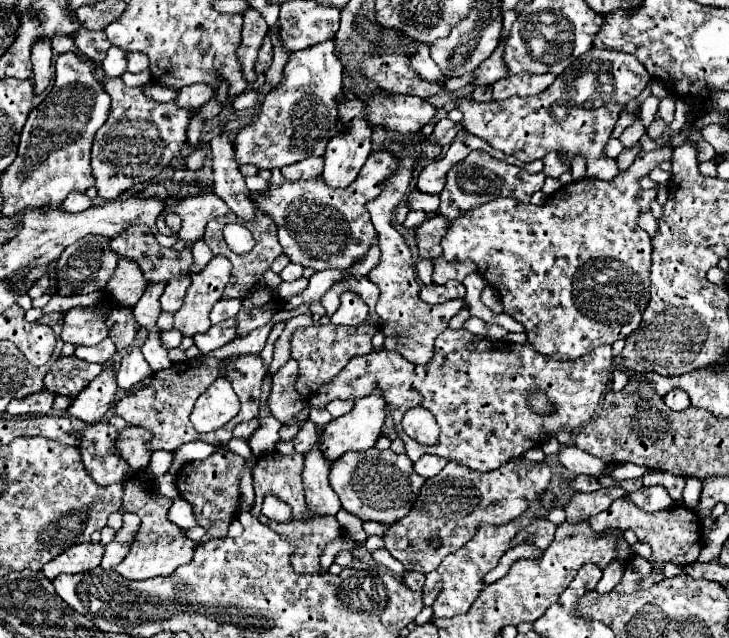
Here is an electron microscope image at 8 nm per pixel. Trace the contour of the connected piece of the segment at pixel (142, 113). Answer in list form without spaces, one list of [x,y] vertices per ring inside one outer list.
[[[100,66],[94,68],[102,90],[112,96],[112,108],[104,126],[94,134],[92,144],[92,170],[96,178],[98,196],[116,200],[138,182],[150,182],[186,144],[186,128],[190,110],[178,108],[174,102],[162,104],[144,94],[142,88],[128,88],[122,78],[106,78]]]

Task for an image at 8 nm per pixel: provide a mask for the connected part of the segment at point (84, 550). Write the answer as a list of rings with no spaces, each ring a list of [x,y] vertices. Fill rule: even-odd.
[[[92,542],[76,544],[76,546],[70,546],[68,550],[64,550],[54,560],[50,560],[42,568],[42,574],[48,580],[54,580],[60,574],[88,572],[88,570],[94,570],[96,566],[100,566],[102,554],[104,554],[104,546],[102,544],[92,544]]]

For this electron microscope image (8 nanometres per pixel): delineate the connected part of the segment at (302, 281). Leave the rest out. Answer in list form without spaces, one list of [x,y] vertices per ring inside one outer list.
[[[298,278],[298,280],[294,280],[294,282],[282,282],[282,284],[276,288],[276,294],[278,294],[280,298],[290,298],[290,296],[294,296],[294,294],[304,292],[306,286],[308,286],[308,280],[306,280],[306,278]]]

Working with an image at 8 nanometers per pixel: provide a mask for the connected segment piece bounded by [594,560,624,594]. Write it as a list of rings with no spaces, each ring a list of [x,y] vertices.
[[[614,560],[614,564],[608,564],[608,566],[606,566],[606,572],[604,572],[602,580],[598,582],[598,586],[596,586],[594,590],[596,590],[596,592],[602,592],[602,594],[610,592],[610,590],[620,582],[622,574],[624,574],[624,566],[622,566],[618,560]]]

